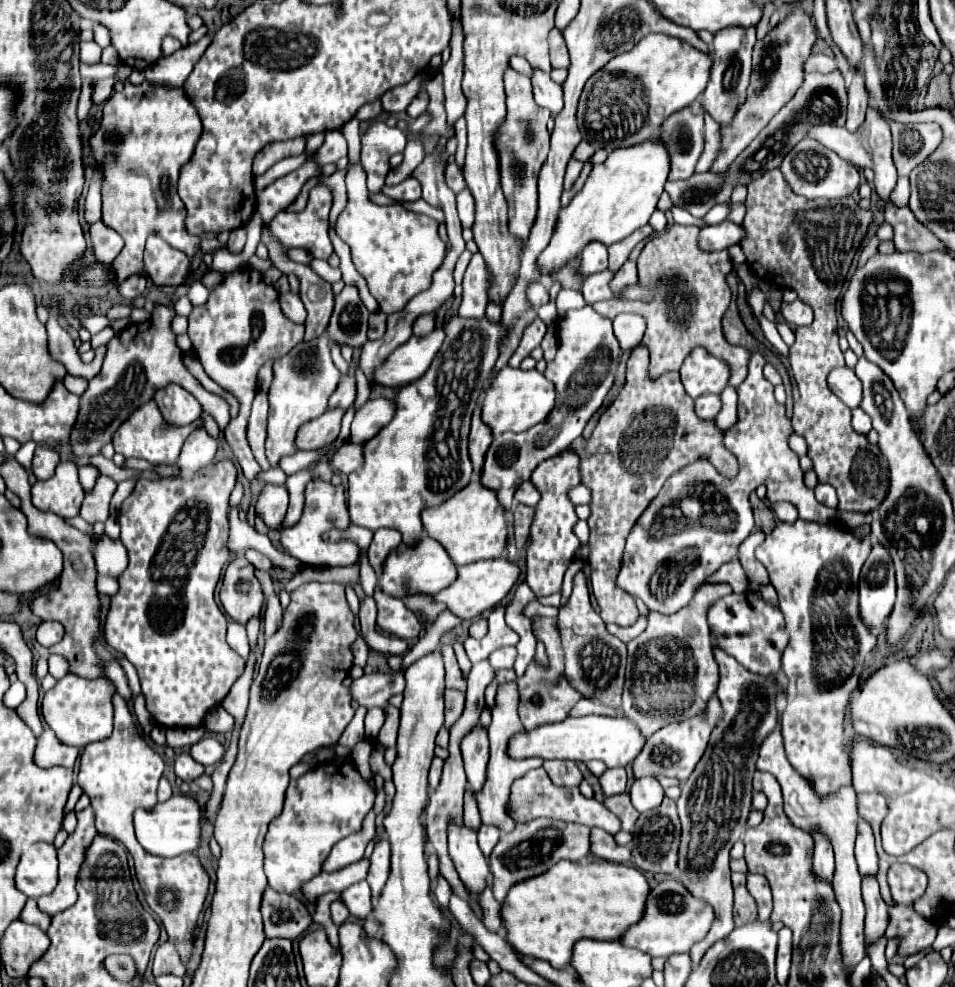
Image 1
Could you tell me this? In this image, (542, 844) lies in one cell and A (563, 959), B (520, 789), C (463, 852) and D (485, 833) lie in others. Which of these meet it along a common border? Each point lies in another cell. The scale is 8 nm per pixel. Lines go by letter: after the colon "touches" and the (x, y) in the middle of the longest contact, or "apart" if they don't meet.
A: touches (542, 873)
B: touches (557, 819)
C: touches (489, 869)
D: touches (495, 845)

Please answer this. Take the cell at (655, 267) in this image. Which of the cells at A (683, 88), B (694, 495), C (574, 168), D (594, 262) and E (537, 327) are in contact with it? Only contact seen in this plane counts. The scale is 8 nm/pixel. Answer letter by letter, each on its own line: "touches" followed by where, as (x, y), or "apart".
A: apart
B: touches (746, 370)
C: apart
D: apart
E: apart

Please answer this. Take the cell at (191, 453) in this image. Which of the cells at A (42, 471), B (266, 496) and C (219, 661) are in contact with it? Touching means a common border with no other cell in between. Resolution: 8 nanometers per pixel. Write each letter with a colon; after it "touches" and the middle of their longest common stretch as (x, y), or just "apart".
A: apart
B: apart
C: touches (200, 470)

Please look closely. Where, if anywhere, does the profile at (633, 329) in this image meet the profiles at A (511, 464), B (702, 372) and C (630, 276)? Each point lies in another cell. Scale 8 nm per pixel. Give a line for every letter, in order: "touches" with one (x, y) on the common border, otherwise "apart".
A: touches (616, 336)
B: apart
C: apart

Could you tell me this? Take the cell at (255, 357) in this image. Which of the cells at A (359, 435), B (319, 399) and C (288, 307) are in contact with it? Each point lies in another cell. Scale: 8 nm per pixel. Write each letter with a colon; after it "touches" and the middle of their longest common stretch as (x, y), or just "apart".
A: apart
B: touches (288, 351)
C: touches (288, 317)

